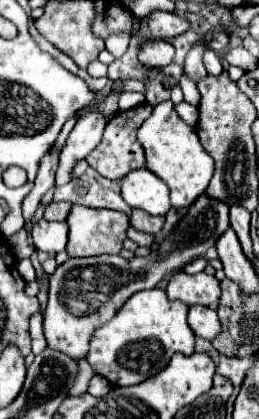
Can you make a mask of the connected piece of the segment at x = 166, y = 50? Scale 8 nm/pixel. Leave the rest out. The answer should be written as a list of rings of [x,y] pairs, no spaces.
[[[143,41],[139,45],[139,63],[145,65],[145,67],[165,67],[173,61],[173,55],[175,55],[175,49],[171,43],[167,41],[155,41],[155,43],[147,43]]]

